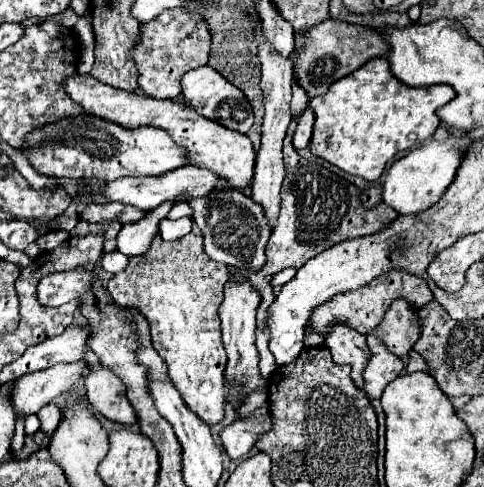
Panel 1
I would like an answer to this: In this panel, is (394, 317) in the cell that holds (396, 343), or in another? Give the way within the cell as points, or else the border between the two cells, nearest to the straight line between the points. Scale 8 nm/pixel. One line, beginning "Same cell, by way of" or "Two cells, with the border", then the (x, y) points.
Same cell, by way of (399, 326)

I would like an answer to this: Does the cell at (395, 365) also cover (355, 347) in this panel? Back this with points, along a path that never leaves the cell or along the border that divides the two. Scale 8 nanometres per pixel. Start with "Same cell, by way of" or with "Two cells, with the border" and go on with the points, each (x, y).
Two cells, with the border (364, 390), (366, 386), (365, 371), (366, 367), (368, 366), (369, 360), (372, 356), (372, 352), (369, 350), (369, 347), (366, 343), (366, 335)

